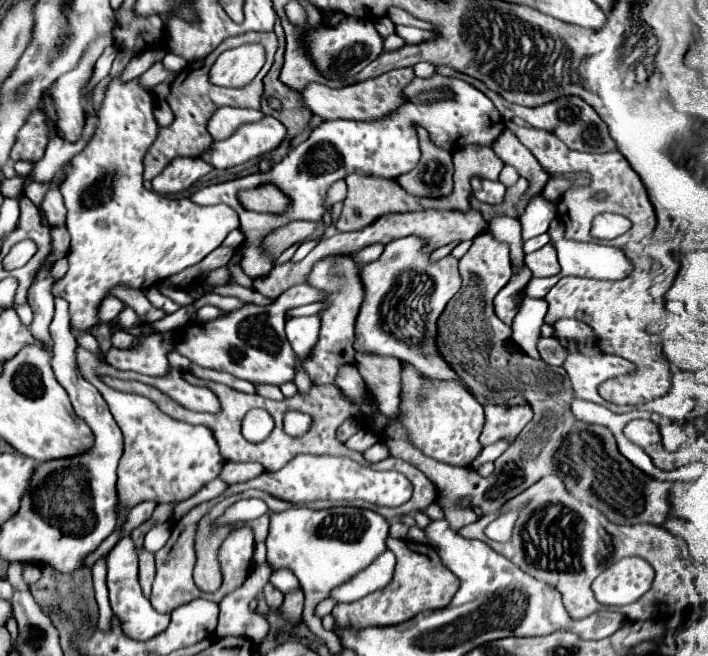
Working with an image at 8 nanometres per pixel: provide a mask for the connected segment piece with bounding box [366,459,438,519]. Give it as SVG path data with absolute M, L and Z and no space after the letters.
M386 459L386 461L380 461L380 463L368 463L366 467L380 469L380 471L388 471L388 469L400 471L402 475L406 475L410 479L410 483L414 487L414 493L412 493L410 501L406 501L404 505L400 505L396 509L388 509L388 507L376 507L374 509L376 513L384 515L386 519L396 519L396 517L408 515L410 511L416 511L416 509L422 509L424 511L438 497L434 483L430 483L428 477L422 471L418 471L416 467L412 467L410 463L406 463L402 459Z

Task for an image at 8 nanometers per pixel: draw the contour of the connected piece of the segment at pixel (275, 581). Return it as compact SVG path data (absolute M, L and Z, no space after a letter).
M280 569L270 577L270 582L283 594L301 588L296 576L288 569Z

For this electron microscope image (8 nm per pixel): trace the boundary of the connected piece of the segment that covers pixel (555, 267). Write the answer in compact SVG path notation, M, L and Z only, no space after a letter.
M548 243L542 249L538 249L532 255L528 255L528 269L532 271L534 277L558 275L560 273L560 265L558 265L558 259L556 259L554 245Z

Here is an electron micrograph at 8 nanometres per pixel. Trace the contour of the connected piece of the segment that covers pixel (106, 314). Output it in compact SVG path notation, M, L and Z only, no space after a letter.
M108 295L102 303L100 303L100 307L98 307L98 321L102 321L102 323L110 323L110 321L114 321L114 317L122 311L122 301L118 301L116 297L112 297L112 295Z

